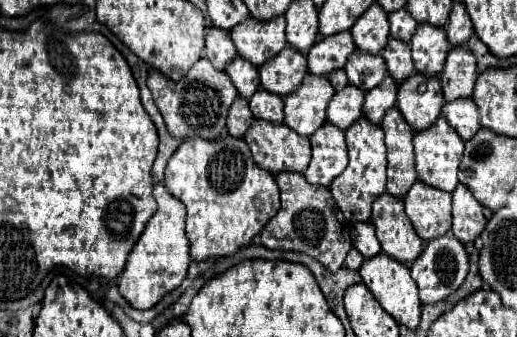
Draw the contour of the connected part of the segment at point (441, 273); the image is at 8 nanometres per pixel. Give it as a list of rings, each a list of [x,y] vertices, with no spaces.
[[[450,234],[428,242],[424,246],[424,252],[410,266],[410,272],[412,272],[412,280],[418,286],[422,304],[436,304],[436,302],[448,298],[454,290],[458,290],[462,286],[462,282],[468,274],[468,256],[466,256],[464,244],[456,242],[456,238],[452,238]]]

